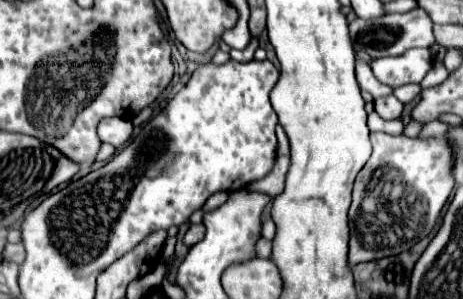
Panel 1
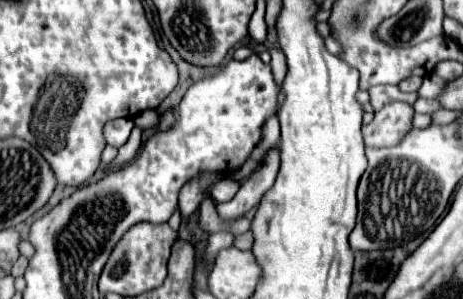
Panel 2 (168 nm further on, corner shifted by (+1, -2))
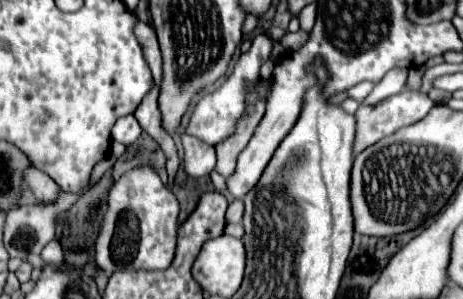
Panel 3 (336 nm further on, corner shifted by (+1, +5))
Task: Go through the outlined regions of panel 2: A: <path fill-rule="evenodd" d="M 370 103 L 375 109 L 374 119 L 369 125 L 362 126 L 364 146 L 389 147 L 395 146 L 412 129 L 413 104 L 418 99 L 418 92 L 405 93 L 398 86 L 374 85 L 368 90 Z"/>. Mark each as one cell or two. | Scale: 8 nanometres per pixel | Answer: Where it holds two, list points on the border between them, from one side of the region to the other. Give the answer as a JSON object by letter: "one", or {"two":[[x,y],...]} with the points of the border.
{"A":{"two":[[411,106],[404,101],[386,102],[376,112]]}}

